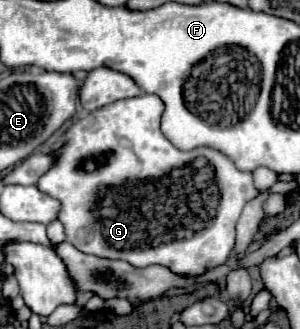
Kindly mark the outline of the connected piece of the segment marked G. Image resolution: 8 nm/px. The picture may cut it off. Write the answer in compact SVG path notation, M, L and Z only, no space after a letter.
M139 95L101 107L77 123L65 135L57 165L41 179L39 189L61 201L59 221L65 225L67 241L89 255L123 259L135 267L163 265L175 275L203 275L227 263L235 245L235 225L247 201L257 195L253 177L239 171L227 155L211 147L193 151L177 149L159 129L163 101L157 95Z

